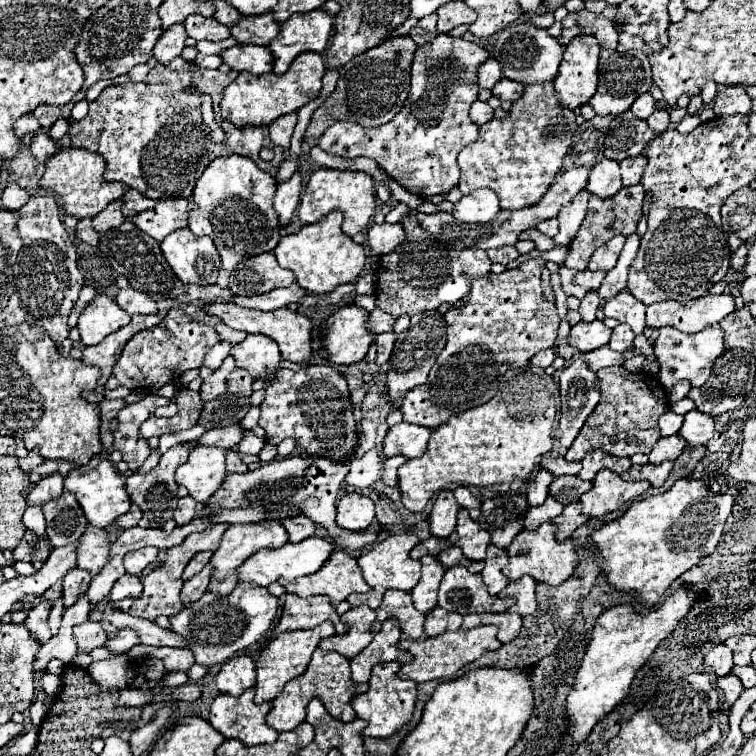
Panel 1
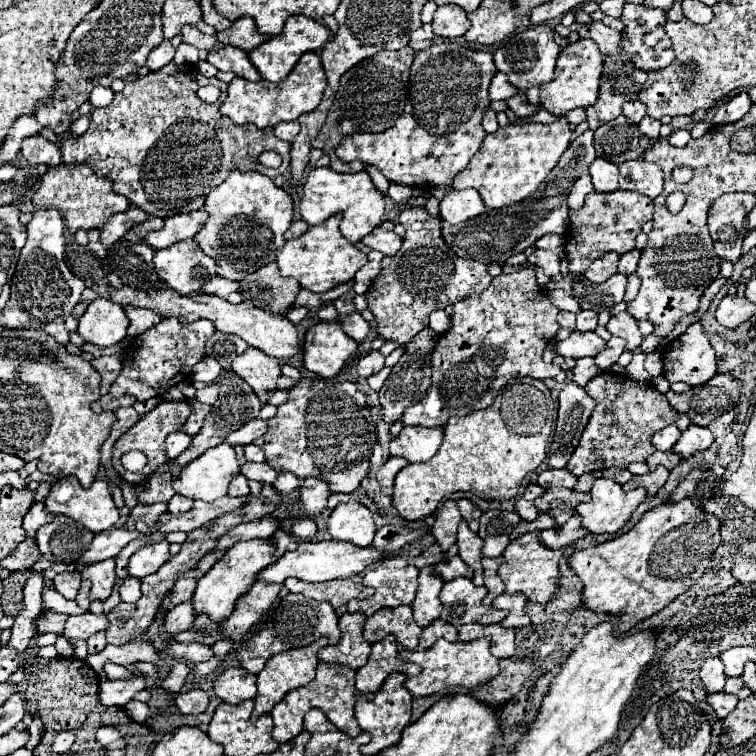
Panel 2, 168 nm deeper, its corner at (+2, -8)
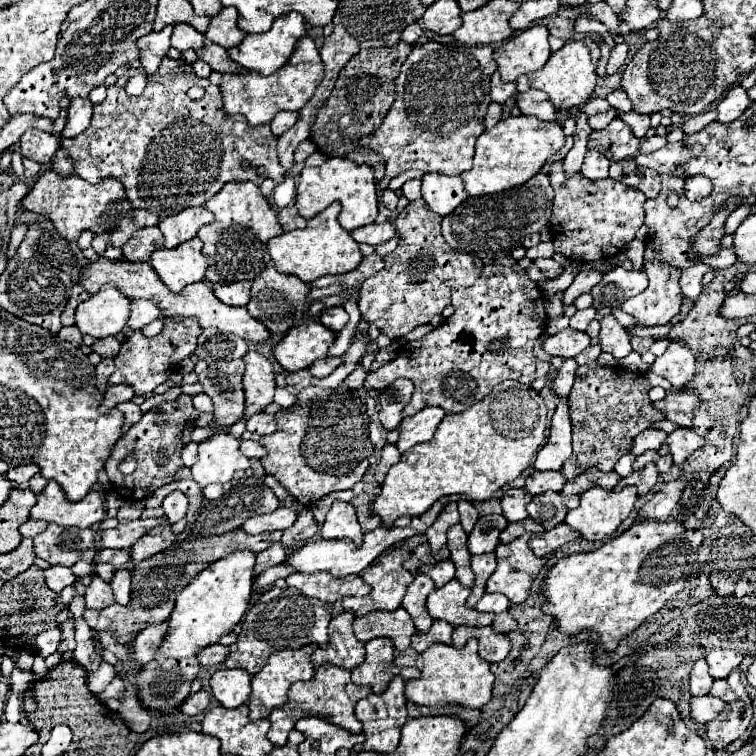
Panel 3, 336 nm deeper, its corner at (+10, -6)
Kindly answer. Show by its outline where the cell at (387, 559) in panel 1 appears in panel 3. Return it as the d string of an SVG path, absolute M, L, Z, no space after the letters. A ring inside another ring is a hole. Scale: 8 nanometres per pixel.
M386 553L364 571L362 579L372 587L370 595L342 599L344 611L352 611L356 617L364 617L372 611L396 611L406 587L414 581L414 573L402 567L400 557Z

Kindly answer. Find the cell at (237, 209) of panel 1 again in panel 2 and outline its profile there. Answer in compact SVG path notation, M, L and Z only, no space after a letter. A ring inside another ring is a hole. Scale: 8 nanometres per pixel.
M234 169L228 179L208 193L204 203L208 221L196 233L194 241L206 255L216 259L220 277L232 281L244 279L248 273L274 261L276 249L286 243L284 231L290 227L292 207L292 197L282 187L276 187L270 177L258 171L242 173Z

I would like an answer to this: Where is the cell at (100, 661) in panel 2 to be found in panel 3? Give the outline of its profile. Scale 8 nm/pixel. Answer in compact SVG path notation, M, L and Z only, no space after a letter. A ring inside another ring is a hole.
M116 571L110 585L114 589L116 603L126 605L130 601L130 571Z

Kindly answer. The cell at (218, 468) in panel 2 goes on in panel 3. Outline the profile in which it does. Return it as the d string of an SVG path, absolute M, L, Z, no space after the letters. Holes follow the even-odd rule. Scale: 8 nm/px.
M220 433L204 443L198 449L198 463L192 467L192 477L200 487L210 483L228 483L236 471L250 467L250 459L240 453L242 439L232 437L230 433Z

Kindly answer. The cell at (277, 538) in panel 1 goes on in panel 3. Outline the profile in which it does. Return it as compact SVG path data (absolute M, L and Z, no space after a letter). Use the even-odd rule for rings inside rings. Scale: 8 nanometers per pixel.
M234 551L206 567L180 591L156 657L136 673L138 699L146 709L160 711L164 715L178 713L180 705L190 695L192 681L200 671L198 651L218 643L222 635L230 633L248 609L254 581L254 561L256 555L252 551Z

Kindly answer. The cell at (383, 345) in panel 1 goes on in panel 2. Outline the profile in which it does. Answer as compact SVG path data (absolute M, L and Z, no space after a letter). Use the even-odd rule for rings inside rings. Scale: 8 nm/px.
M370 351L364 357L360 357L356 371L360 377L368 377L368 375L380 371L382 367L384 367L384 355L380 351Z

